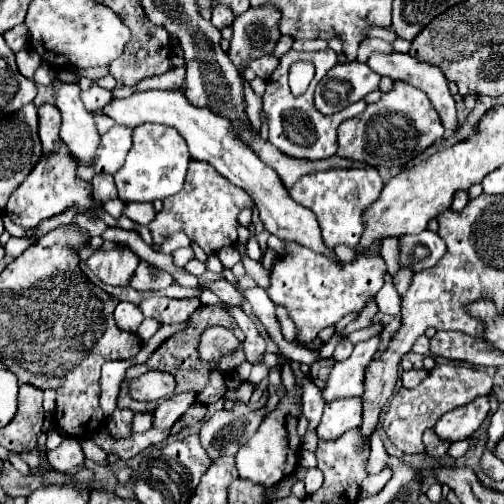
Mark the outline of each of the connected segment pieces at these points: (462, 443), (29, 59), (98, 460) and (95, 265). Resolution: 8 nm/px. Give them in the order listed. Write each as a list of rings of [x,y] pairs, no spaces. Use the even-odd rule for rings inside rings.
[[[471,437],[465,440],[460,440],[460,441],[452,443],[447,452],[447,455],[454,459],[457,459],[465,455],[466,452],[469,450],[470,441],[471,441]]]
[[[24,48],[16,54],[16,64],[18,64],[18,70],[24,78],[34,80],[34,72],[40,68],[42,58],[32,48]]]
[[[85,439],[81,442],[82,451],[86,459],[93,461],[100,466],[107,466],[106,453],[97,446],[92,439]]]
[[[96,250],[92,256],[88,256],[86,266],[104,282],[110,286],[126,286],[132,278],[134,270],[138,268],[140,258],[132,250]]]

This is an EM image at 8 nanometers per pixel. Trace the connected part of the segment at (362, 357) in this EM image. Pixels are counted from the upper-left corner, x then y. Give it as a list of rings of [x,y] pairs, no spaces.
[[[376,334],[370,340],[356,344],[348,360],[336,362],[332,366],[330,376],[326,380],[326,388],[322,390],[322,396],[326,402],[336,398],[360,396],[364,392],[364,374],[368,364],[374,360],[374,354],[378,352],[380,342],[382,342],[382,334]]]

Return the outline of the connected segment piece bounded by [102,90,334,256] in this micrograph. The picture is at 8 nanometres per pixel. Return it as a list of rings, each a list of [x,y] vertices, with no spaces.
[[[164,90],[138,92],[138,94],[132,94],[130,98],[112,100],[108,106],[102,108],[102,112],[108,112],[108,116],[114,118],[118,124],[126,124],[126,126],[132,126],[132,128],[136,128],[138,124],[144,124],[144,122],[160,122],[160,124],[176,128],[186,140],[190,156],[194,160],[210,162],[234,186],[246,190],[246,194],[254,198],[256,208],[260,212],[260,220],[270,234],[278,236],[280,240],[300,242],[300,244],[312,248],[314,252],[334,256],[322,244],[322,236],[320,236],[316,216],[308,208],[300,206],[298,202],[294,202],[288,196],[286,188],[278,180],[278,174],[270,166],[266,166],[250,148],[246,148],[246,144],[242,144],[238,140],[238,136],[234,136],[234,132],[230,128],[230,122],[224,120],[222,116],[210,112],[208,108],[192,106],[180,90],[178,92],[164,92]]]

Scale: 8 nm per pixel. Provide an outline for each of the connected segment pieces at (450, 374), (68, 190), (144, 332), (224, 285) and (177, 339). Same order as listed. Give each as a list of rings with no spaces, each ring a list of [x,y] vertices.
[[[434,366],[426,380],[422,380],[416,388],[400,388],[392,398],[388,412],[384,416],[384,432],[390,442],[408,454],[422,452],[422,434],[426,428],[432,428],[442,414],[448,410],[468,404],[478,396],[492,392],[492,378],[484,370],[474,370],[466,366]]]
[[[58,142],[58,146],[54,148],[54,154],[52,156],[42,156],[40,164],[34,168],[34,172],[30,172],[30,176],[22,182],[22,186],[18,186],[8,204],[6,204],[6,216],[30,230],[34,228],[38,222],[54,216],[54,214],[60,214],[64,212],[66,208],[70,208],[72,204],[76,204],[78,208],[82,208],[82,212],[92,212],[92,202],[90,202],[90,194],[92,194],[92,188],[90,188],[90,182],[84,182],[76,176],[76,160],[70,156],[70,150],[66,148],[64,142]]]
[[[145,318],[136,334],[141,337],[142,341],[147,341],[159,330],[160,327],[161,324],[157,320]]]
[[[216,278],[212,282],[200,284],[200,290],[212,290],[224,304],[230,304],[230,306],[240,306],[240,302],[242,302],[236,288],[224,278]]]
[[[198,308],[198,310],[186,320],[186,328],[180,330],[180,332],[176,332],[176,334],[172,334],[170,338],[166,338],[166,340],[162,342],[162,346],[148,358],[148,362],[144,362],[144,364],[132,364],[132,366],[126,370],[126,376],[124,376],[122,384],[120,384],[118,408],[128,408],[128,410],[132,410],[134,414],[154,412],[154,408],[158,406],[156,402],[136,402],[136,400],[128,394],[128,384],[130,384],[134,378],[138,378],[140,374],[146,374],[146,372],[150,372],[150,370],[170,372],[170,374],[176,378],[176,394],[180,394],[180,392],[196,392],[196,394],[200,394],[200,392],[206,388],[206,384],[210,382],[210,374],[212,374],[216,368],[222,370],[224,374],[228,374],[228,372],[232,372],[234,368],[238,368],[238,366],[244,362],[242,350],[236,350],[234,354],[230,354],[230,358],[224,358],[222,364],[218,364],[218,366],[210,366],[210,364],[206,364],[206,362],[200,362],[196,348],[198,348],[198,338],[200,338],[200,334],[202,334],[202,330],[208,326],[208,322],[210,322],[210,320],[208,320],[206,314],[200,318],[200,308]]]

